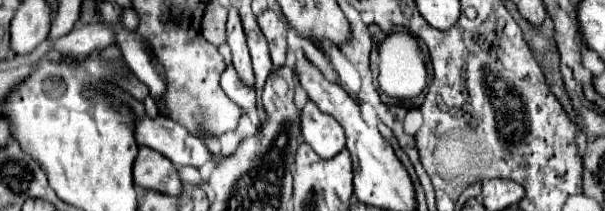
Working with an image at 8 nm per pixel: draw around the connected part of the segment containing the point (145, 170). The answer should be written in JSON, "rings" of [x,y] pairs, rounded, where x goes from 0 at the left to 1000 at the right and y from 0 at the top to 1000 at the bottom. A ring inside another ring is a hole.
{"rings":[[[231,697],[221,773],[221,867],[231,896],[248,896],[268,915],[268,896],[298,896],[301,858],[294,848],[288,773],[271,754],[261,716]]]}

